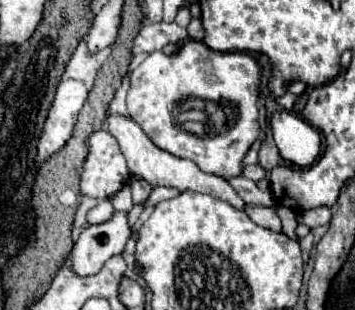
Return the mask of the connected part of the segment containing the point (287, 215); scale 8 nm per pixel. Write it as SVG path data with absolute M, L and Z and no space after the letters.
M276 205L274 207L276 209L276 213L278 213L278 217L282 219L282 225L284 225L284 233L288 233L290 237L294 237L296 239L296 233L294 233L294 229L296 229L296 217L294 217L294 211L292 209L288 209L288 207L284 207L284 205Z

